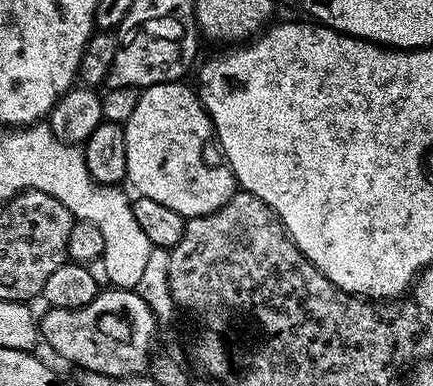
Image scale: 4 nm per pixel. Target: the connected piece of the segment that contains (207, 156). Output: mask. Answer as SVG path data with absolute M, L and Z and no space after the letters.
M185 82L171 84L153 84L141 92L139 102L135 102L135 111L131 118L124 122L126 134L126 177L128 183L133 183L137 196L155 198L171 210L183 217L202 216L219 210L239 185L232 170L225 162L221 149L215 139L213 123L209 112L201 102L201 97L185 85Z

